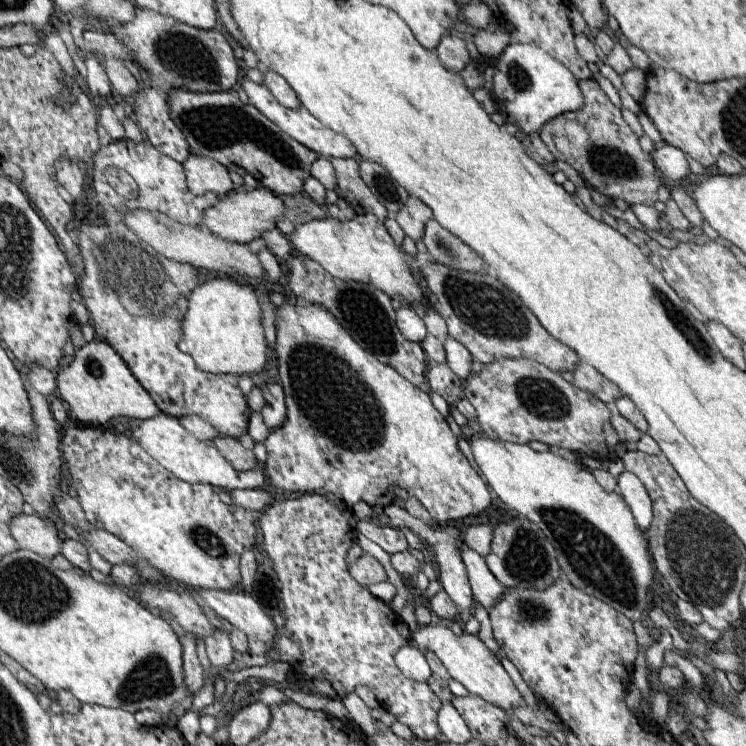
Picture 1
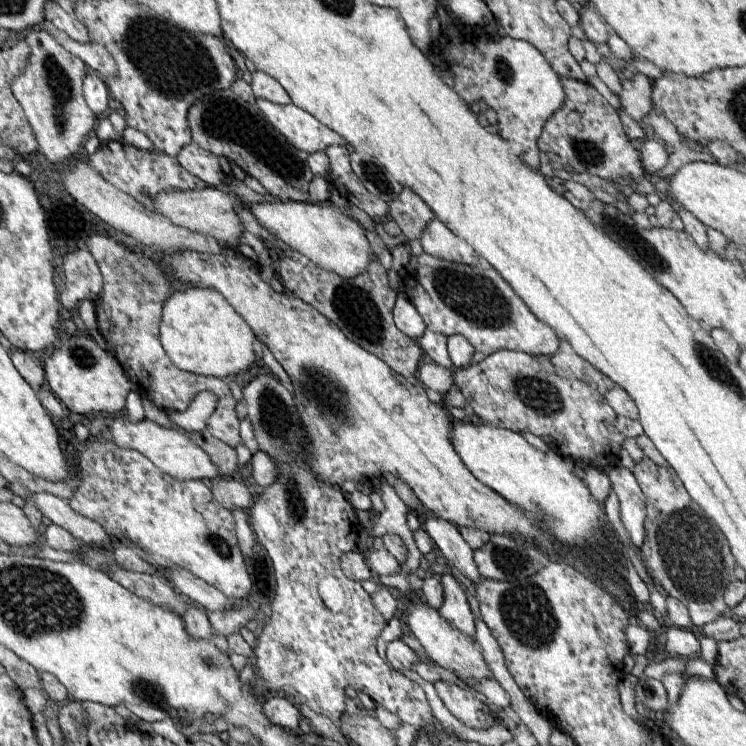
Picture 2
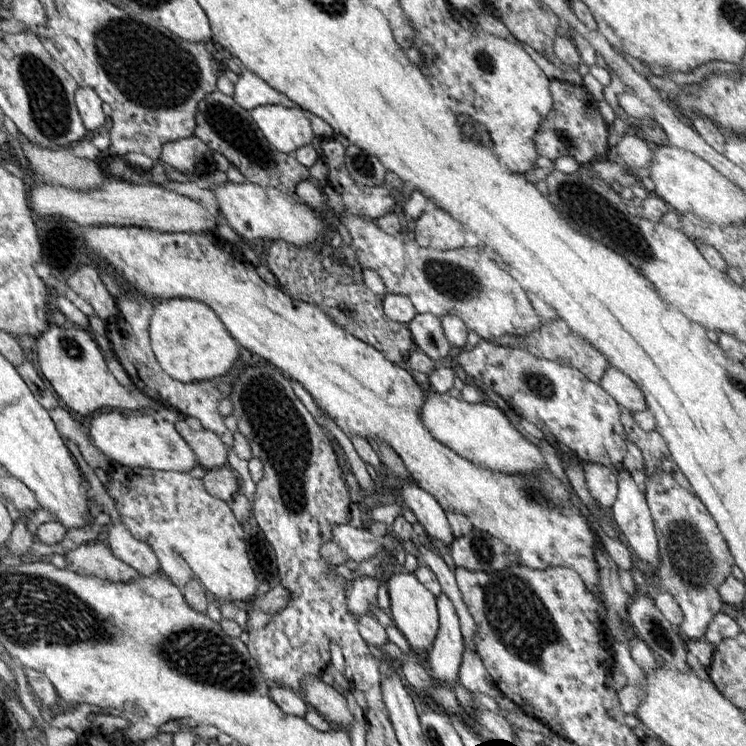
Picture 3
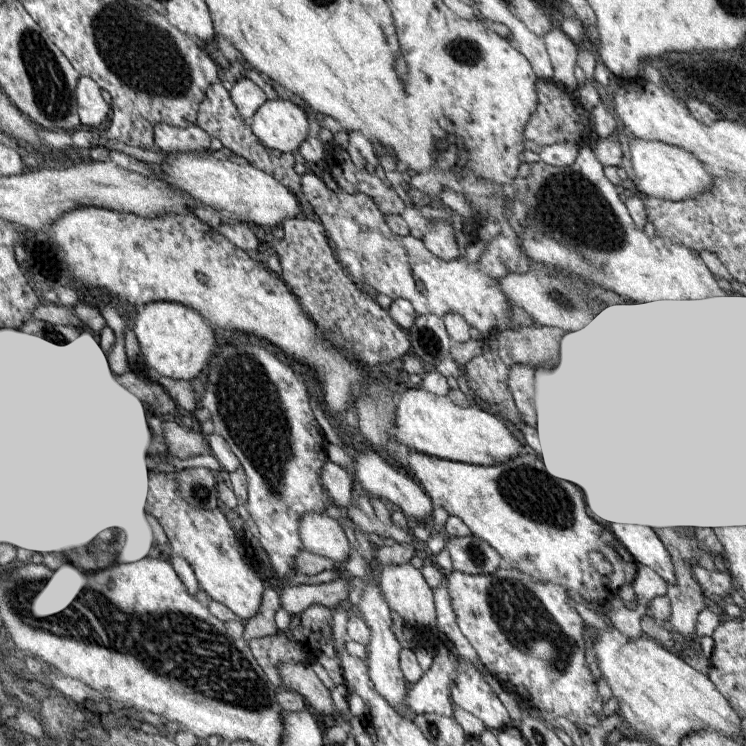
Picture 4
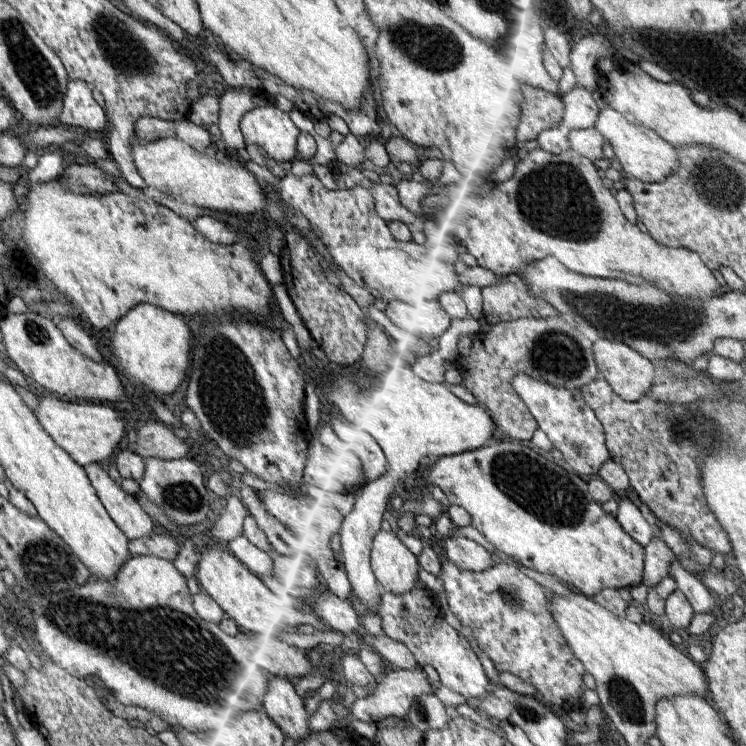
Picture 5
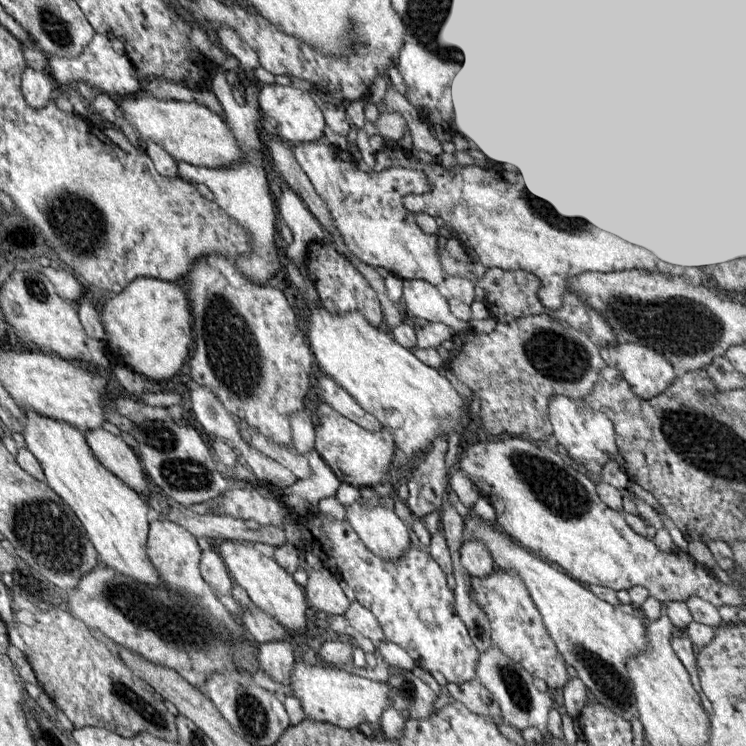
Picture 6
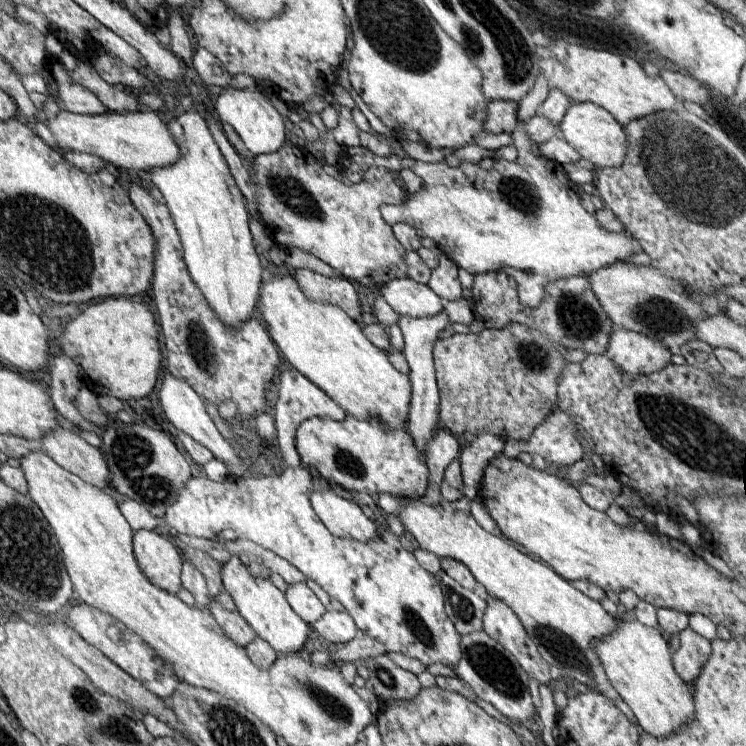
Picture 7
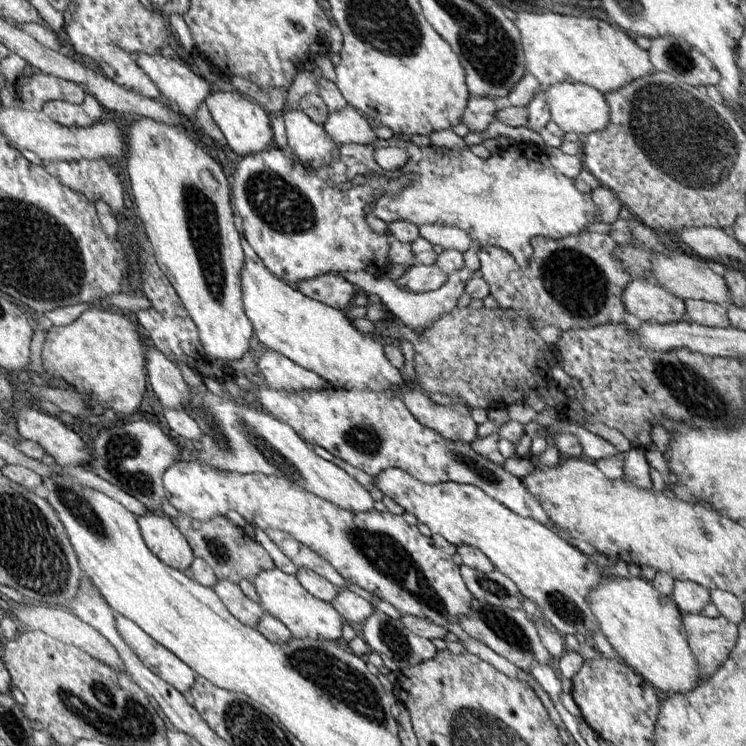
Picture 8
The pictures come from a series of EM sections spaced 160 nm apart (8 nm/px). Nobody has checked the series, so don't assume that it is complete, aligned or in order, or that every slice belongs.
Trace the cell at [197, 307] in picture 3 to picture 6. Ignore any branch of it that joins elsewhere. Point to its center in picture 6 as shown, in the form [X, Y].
[148, 327]

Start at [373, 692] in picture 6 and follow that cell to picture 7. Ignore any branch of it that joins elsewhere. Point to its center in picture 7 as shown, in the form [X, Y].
[312, 707]

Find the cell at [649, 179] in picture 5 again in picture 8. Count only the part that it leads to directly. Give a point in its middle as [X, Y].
[577, 108]

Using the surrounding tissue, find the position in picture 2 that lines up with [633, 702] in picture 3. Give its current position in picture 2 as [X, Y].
[632, 698]

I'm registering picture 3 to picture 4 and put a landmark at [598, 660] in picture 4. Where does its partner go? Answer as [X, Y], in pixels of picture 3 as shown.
[597, 663]

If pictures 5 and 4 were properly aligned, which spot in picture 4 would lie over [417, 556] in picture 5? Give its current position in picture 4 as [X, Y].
[415, 561]

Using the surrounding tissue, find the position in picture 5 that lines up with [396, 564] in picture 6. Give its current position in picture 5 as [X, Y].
[385, 569]

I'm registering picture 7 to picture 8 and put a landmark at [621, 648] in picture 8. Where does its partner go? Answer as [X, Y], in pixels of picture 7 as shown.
[596, 669]

